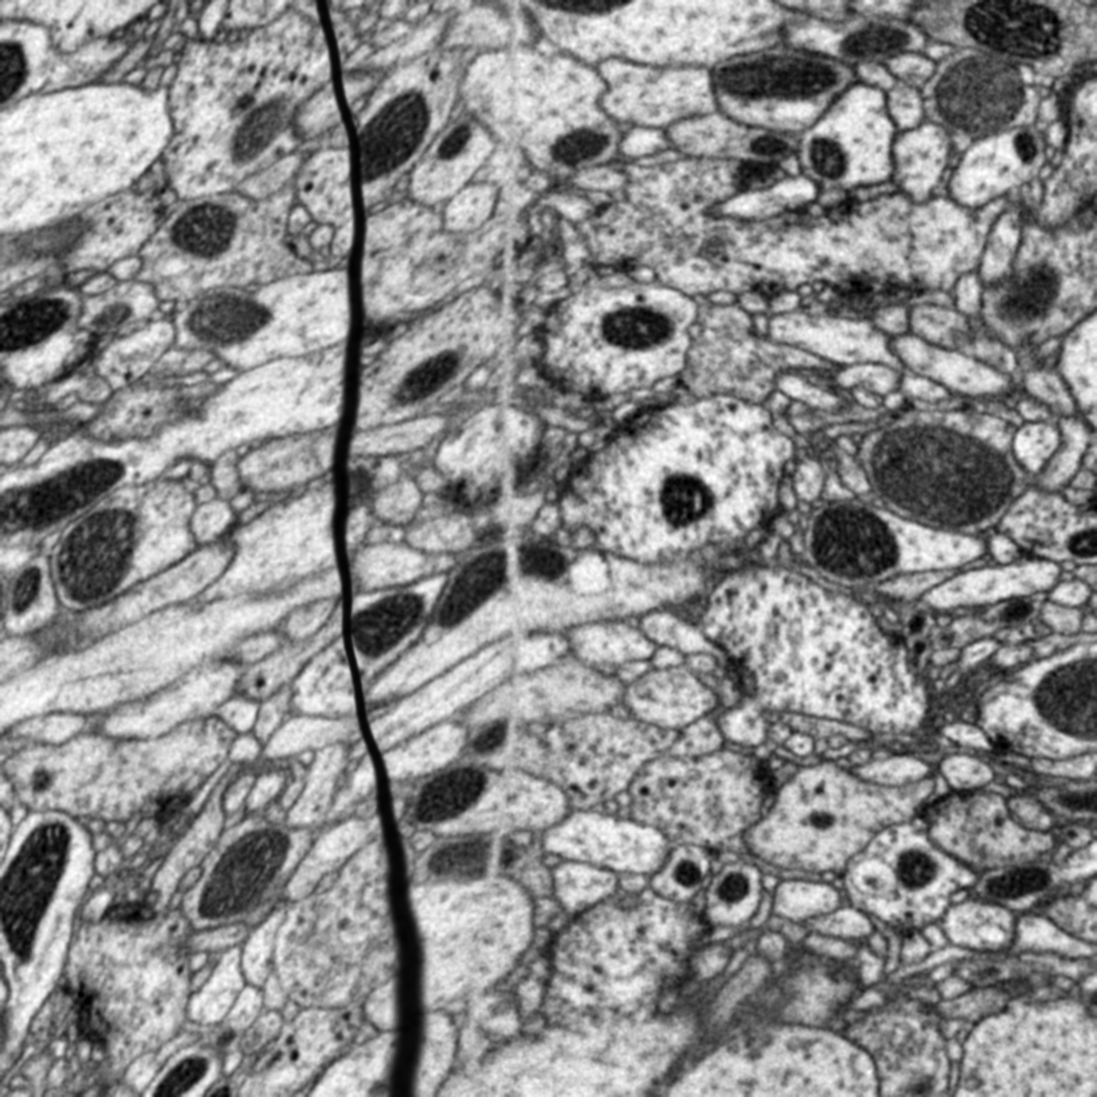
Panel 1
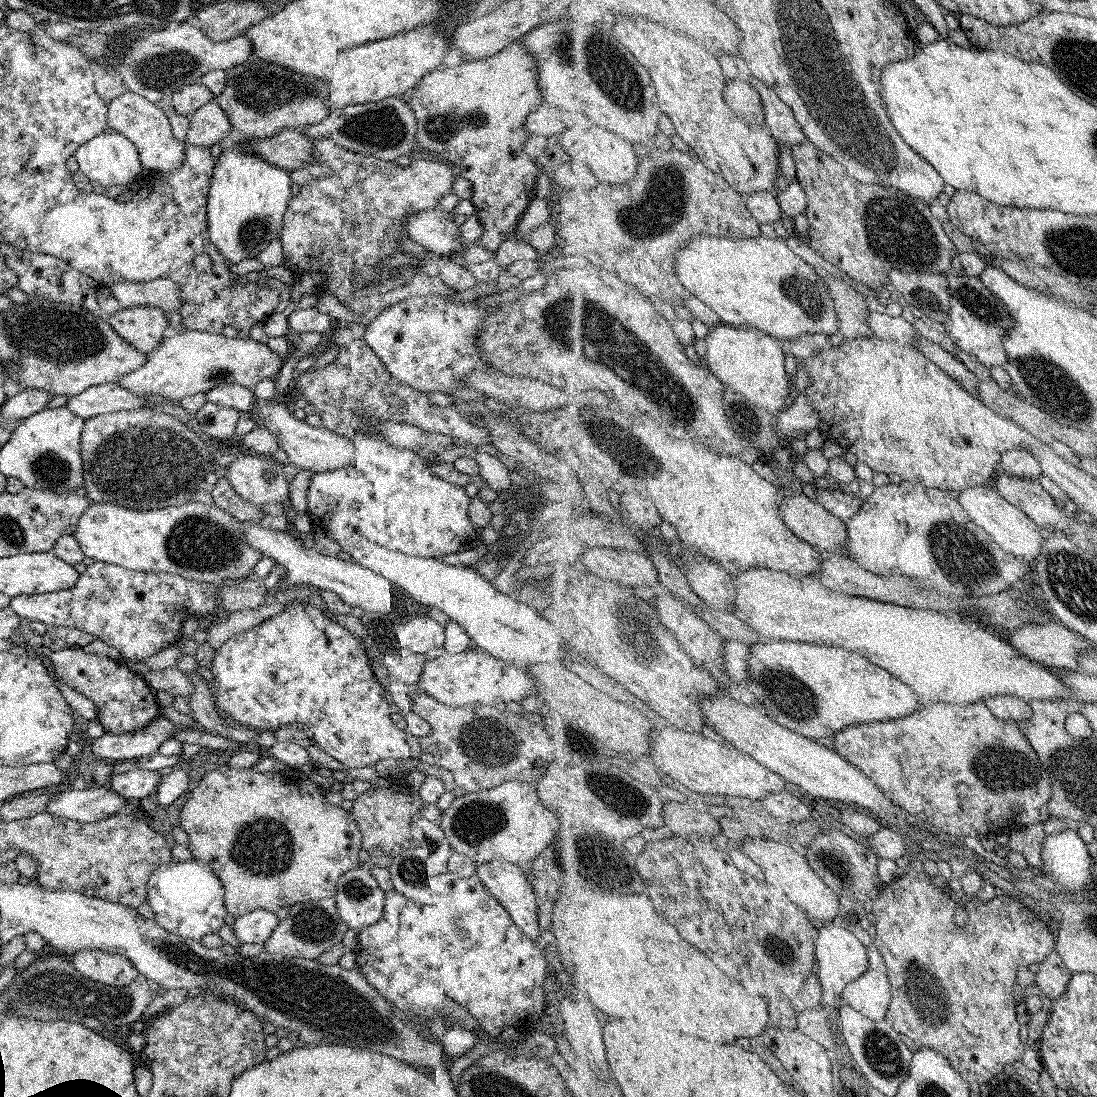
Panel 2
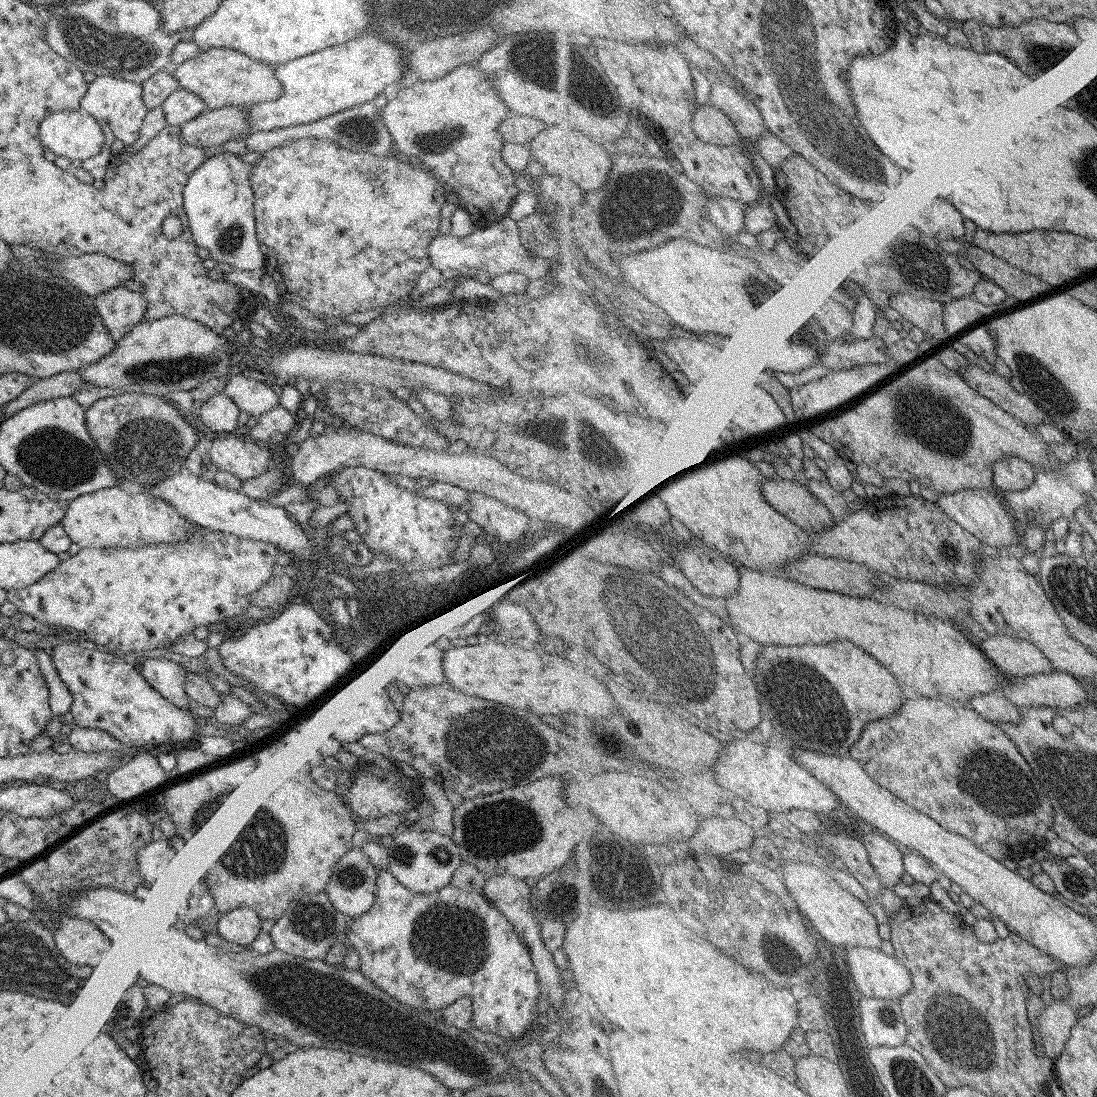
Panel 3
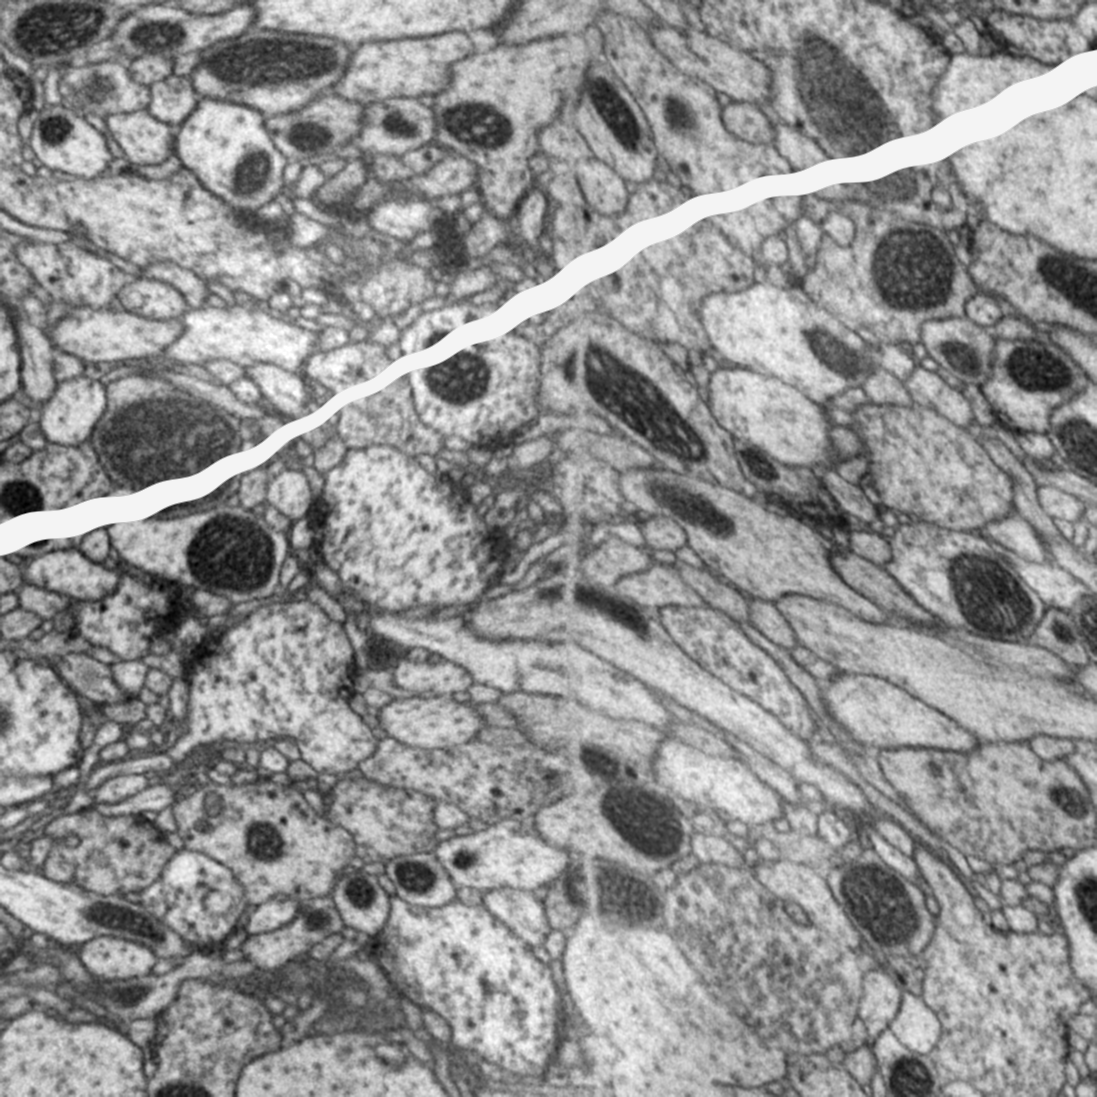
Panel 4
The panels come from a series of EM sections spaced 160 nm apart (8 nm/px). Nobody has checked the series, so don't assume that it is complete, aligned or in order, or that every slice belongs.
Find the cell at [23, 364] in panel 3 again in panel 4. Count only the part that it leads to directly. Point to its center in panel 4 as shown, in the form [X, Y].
[91, 335]

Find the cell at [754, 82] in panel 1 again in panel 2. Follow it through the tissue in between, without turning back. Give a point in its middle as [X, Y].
[261, 99]

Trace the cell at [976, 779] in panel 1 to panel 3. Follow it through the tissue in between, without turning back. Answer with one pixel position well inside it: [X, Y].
[135, 781]

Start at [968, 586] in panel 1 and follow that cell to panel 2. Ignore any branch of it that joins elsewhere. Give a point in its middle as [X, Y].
[43, 572]

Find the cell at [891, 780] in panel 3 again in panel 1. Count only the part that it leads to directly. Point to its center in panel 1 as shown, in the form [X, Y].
[89, 776]

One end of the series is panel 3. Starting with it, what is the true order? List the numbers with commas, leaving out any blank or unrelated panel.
3, 2, 4, 1

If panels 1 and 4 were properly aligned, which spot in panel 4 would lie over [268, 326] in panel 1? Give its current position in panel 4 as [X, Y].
[833, 365]

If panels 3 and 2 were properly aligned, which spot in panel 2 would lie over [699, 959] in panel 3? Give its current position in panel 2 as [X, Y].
[688, 950]

